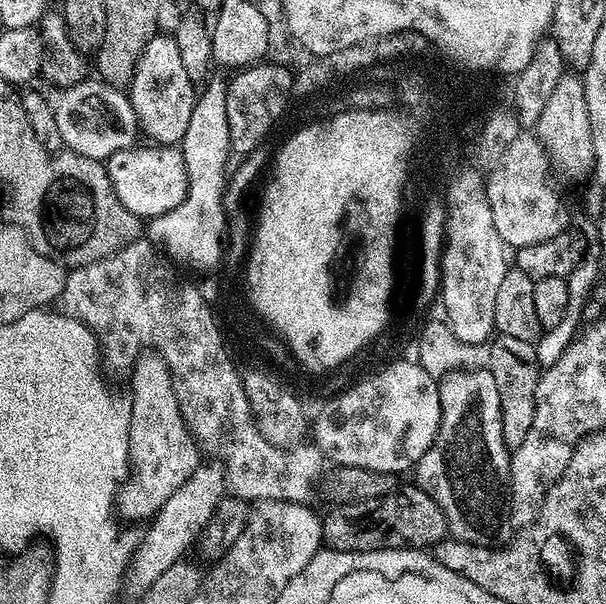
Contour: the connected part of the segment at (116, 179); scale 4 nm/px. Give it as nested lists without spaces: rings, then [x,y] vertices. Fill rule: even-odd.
[[[133,146],[108,157],[106,167],[118,198],[136,216],[153,218],[174,210],[188,194],[187,170],[181,149],[176,146]]]

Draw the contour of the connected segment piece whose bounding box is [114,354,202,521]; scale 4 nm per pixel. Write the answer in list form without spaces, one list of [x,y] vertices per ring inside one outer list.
[[[141,355],[130,370],[132,408],[128,412],[128,458],[132,473],[123,477],[114,496],[114,508],[121,517],[144,520],[155,516],[178,486],[185,484],[201,467],[201,449],[189,432],[174,394],[172,372],[157,355]]]

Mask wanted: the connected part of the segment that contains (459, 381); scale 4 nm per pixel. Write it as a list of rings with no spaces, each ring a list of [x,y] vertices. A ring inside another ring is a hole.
[[[491,367],[460,368],[457,372],[443,373],[439,381],[440,389],[440,425],[432,445],[422,454],[414,466],[415,483],[423,492],[430,494],[434,502],[446,514],[453,529],[469,524],[472,528],[481,528],[484,532],[500,532],[508,524],[508,462],[510,450],[502,438],[502,406],[498,402],[498,382]]]

